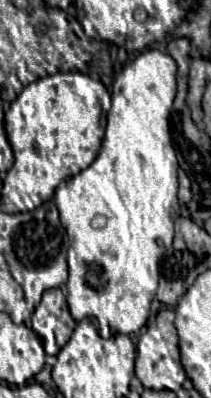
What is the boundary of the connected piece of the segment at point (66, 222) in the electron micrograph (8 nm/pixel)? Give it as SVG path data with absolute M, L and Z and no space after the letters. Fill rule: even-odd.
M143 50L135 60L131 60L113 82L113 104L107 114L107 128L99 156L87 170L81 170L77 176L65 180L55 190L55 202L61 214L61 222L71 240L67 280L69 312L75 318L76 325L83 318L89 318L104 340L117 332L135 334L145 326L149 318L149 304L157 292L159 260L173 244L173 224L179 216L179 166L169 132L169 114L177 90L175 72L175 60L161 50ZM89 266L99 268L97 276L101 280L101 288L93 288L87 282Z

